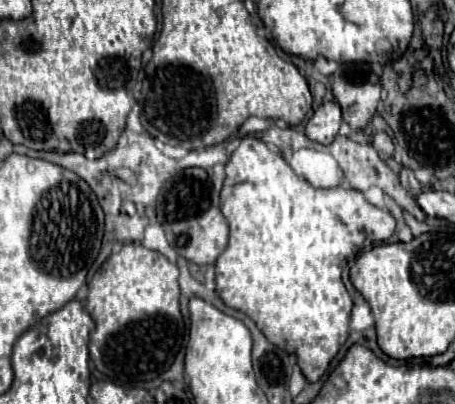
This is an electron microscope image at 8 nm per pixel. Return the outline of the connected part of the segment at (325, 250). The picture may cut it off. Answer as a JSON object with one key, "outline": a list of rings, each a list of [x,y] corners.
{"outline":[[[244,136],[226,164],[222,214],[230,224],[228,248],[216,260],[216,290],[226,306],[250,316],[270,342],[296,354],[306,380],[318,382],[348,338],[352,298],[342,284],[343,266],[356,248],[388,242],[394,234],[394,216],[372,206],[354,188],[314,188],[298,178],[286,160],[256,136]]]}

